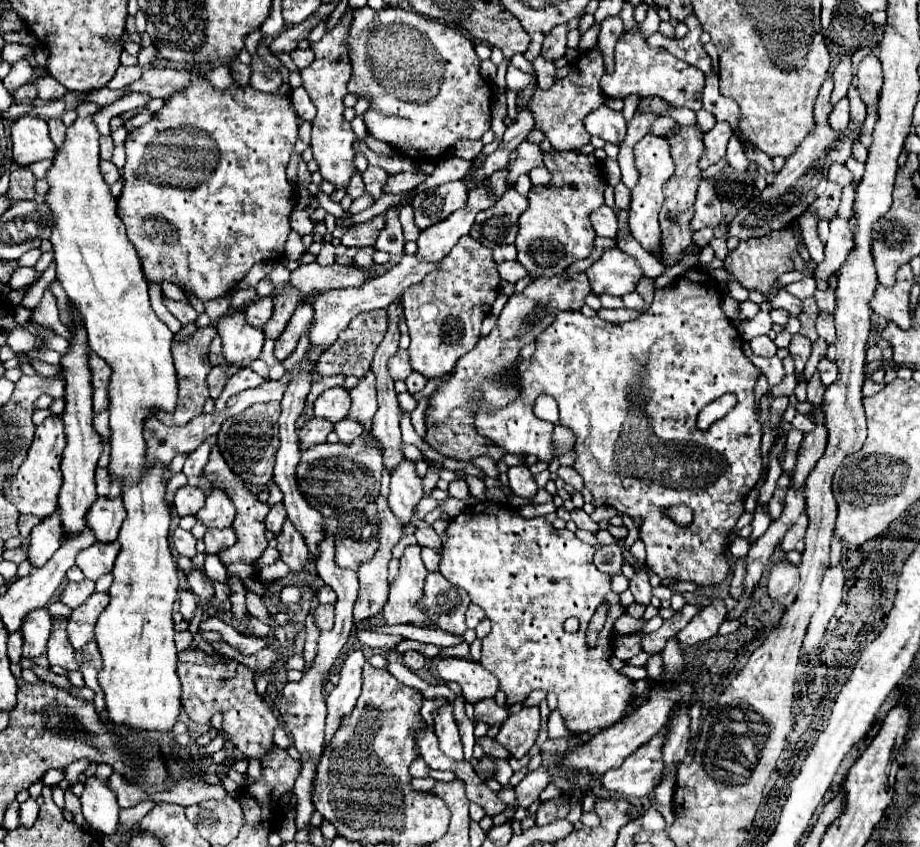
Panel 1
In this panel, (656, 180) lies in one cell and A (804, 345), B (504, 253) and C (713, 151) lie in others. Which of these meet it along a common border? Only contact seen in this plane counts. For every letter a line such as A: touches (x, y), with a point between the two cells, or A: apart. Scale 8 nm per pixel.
A: apart
B: apart
C: apart

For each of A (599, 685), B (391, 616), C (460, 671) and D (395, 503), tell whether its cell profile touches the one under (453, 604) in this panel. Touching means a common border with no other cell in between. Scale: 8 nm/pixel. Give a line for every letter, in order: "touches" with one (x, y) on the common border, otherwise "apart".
A: touches (455, 585)
B: touches (420, 599)
C: apart
D: apart

